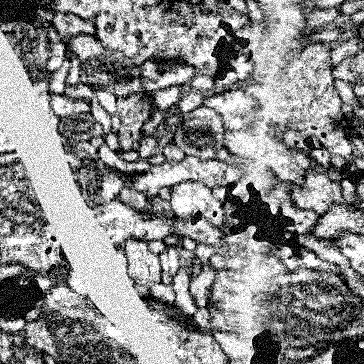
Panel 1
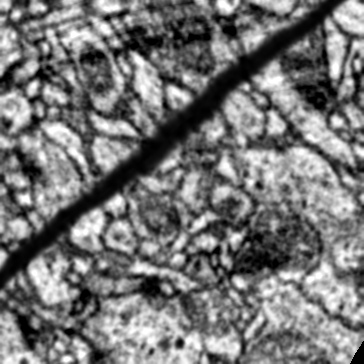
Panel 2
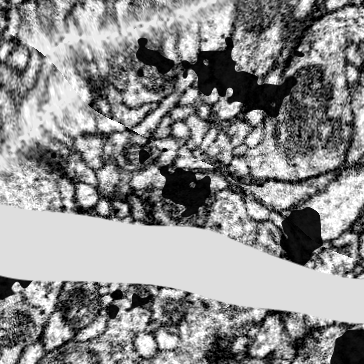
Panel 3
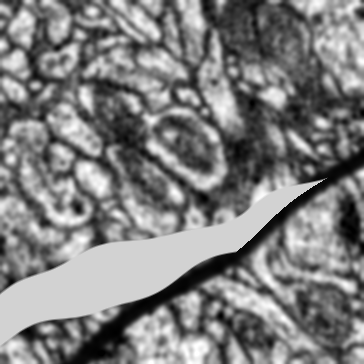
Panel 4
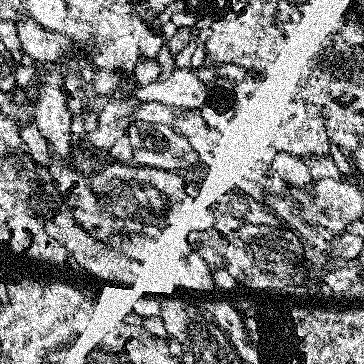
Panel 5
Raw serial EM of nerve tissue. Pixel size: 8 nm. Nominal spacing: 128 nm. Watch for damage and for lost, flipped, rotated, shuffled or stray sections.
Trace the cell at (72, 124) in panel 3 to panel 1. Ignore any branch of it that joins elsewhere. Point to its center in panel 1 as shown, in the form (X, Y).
(291, 165)

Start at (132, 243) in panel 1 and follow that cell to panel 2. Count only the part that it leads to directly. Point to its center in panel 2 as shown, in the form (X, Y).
(238, 105)

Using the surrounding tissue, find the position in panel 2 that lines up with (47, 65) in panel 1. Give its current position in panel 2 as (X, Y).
(263, 342)

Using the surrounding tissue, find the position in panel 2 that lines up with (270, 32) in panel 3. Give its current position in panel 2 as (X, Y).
(210, 56)

